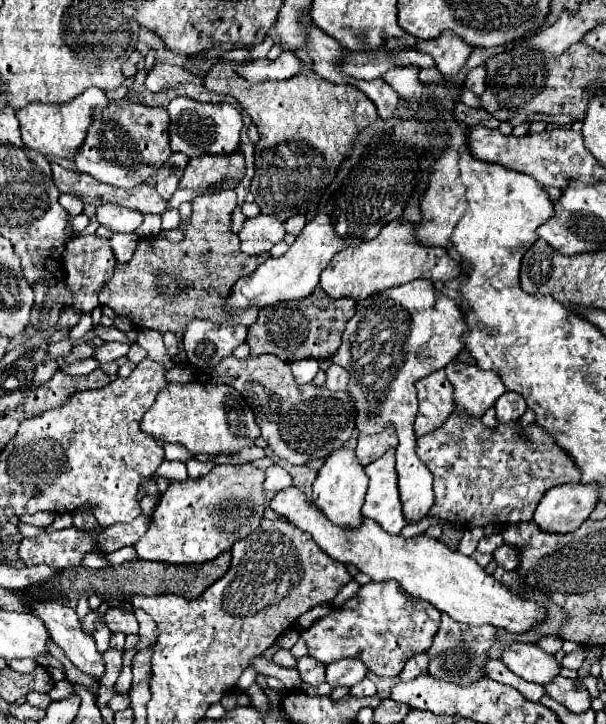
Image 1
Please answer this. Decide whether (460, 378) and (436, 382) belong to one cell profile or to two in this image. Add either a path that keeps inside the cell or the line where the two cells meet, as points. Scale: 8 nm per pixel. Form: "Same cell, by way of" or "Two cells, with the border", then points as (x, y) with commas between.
Two cells, with the border (445, 370), (447, 374), (447, 379), (449, 379), (454, 389), (453, 397), (456, 406)

